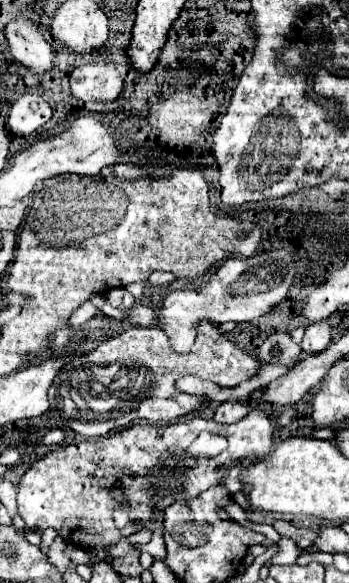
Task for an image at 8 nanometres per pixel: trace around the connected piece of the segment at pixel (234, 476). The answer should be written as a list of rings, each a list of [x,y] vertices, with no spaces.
[[[230,468],[228,476],[224,478],[224,486],[228,488],[230,494],[236,494],[236,492],[244,490],[244,484],[242,484],[242,480],[240,480],[240,468]]]

